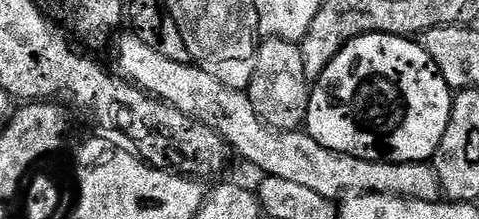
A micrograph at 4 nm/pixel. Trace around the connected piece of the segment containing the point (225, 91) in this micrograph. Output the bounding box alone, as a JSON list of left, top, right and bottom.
[118,32,443,202]

